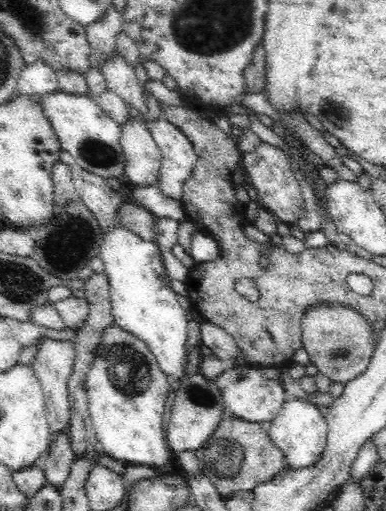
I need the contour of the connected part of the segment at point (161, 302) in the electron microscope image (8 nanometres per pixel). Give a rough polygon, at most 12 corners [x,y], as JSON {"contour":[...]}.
{"contour":[[119,227],[99,268],[115,328],[186,377],[187,313],[159,247]]}

